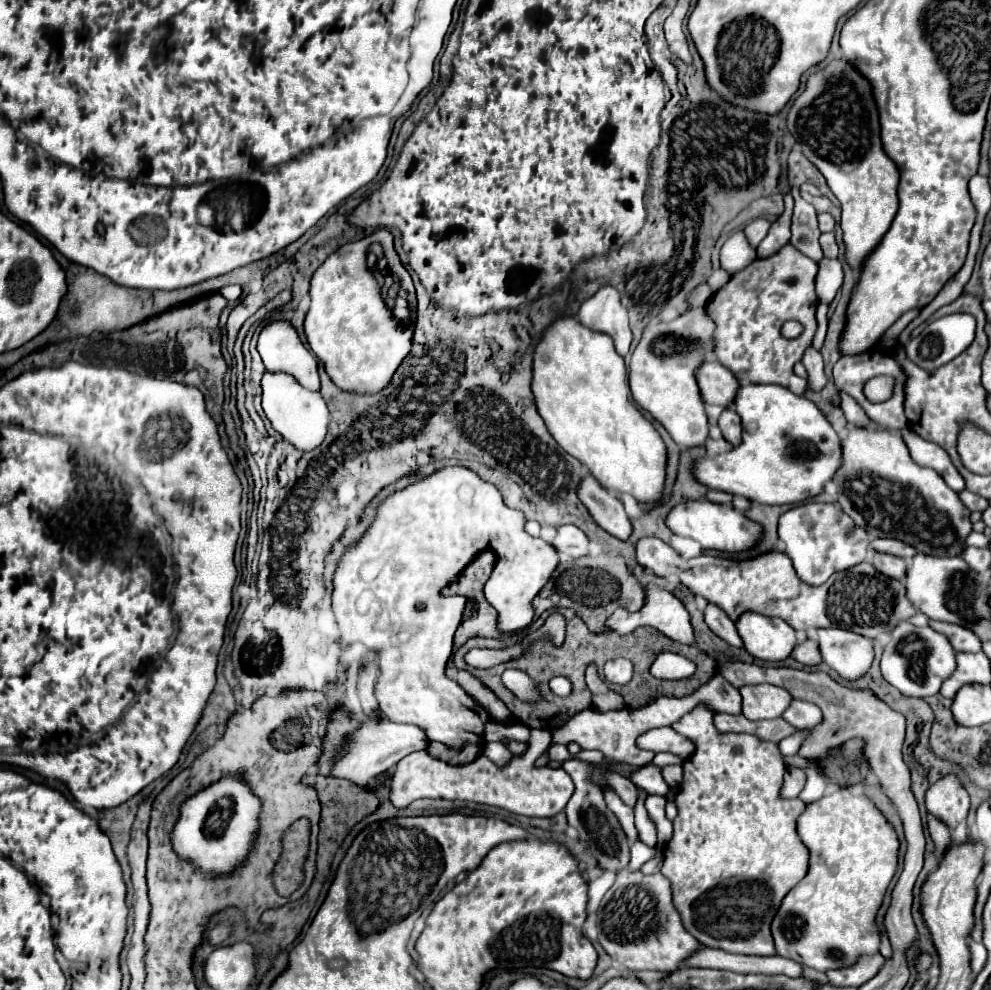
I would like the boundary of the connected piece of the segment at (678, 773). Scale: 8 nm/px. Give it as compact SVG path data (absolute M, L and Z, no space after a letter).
M664 765L662 767L662 777L668 783L670 789L678 789L680 787L680 779L682 779L682 765Z

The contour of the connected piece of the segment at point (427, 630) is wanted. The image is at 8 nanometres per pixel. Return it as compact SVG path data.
M444 467L434 471L430 477L414 483L412 487L388 497L376 515L376 521L366 531L366 535L352 547L340 561L334 575L332 607L336 621L342 631L344 645L366 645L378 653L380 675L376 683L376 697L380 709L388 721L414 723L426 729L430 741L440 741L452 751L474 743L484 745L489 742L504 743L506 739L526 741L528 727L522 723L499 723L472 699L456 681L444 675L446 661L452 651L452 637L462 621L462 597L442 597L440 591L458 581L460 573L480 551L490 549L496 554L497 561L490 578L484 586L486 600L498 611L496 629L500 633L516 633L526 629L534 619L532 599L544 587L552 571L556 569L556 553L542 539L530 537L524 529L522 511L508 509L502 501L500 491L482 481L476 473L466 467Z

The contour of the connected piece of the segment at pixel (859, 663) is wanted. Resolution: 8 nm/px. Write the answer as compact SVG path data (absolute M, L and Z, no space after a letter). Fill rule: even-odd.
M818 629L818 643L824 663L844 681L858 681L874 663L870 639L844 629Z

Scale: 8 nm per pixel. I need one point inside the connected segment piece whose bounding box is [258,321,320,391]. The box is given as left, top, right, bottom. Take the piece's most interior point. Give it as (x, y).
(279, 346)

